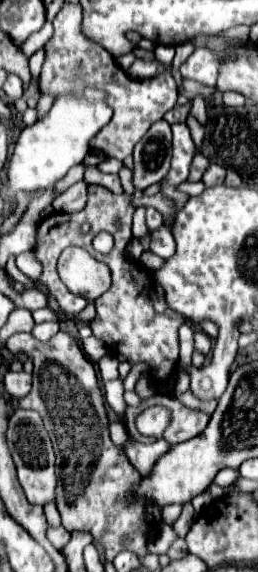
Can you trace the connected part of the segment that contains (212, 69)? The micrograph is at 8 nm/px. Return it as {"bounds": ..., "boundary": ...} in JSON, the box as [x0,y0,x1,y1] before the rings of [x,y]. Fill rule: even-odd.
{"bounds":[180,47,220,87],"boundary":[[[198,47],[180,67],[180,73],[184,79],[194,79],[204,85],[214,87],[216,77],[218,77],[218,67],[220,67],[220,57],[214,49],[208,47]]]}

